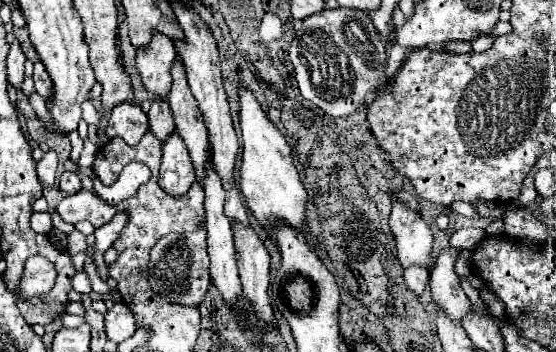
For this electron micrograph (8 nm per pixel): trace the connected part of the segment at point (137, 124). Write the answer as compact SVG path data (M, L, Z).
M120 104L112 108L106 134L120 136L126 144L136 146L140 138L148 132L148 116L138 104Z

